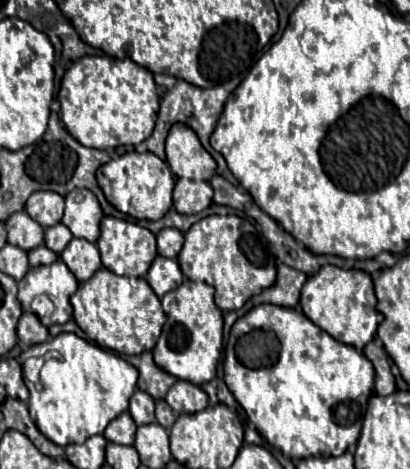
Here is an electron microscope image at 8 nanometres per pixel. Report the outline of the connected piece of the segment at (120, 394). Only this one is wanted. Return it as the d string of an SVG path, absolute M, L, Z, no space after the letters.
M58 334L50 342L36 344L32 348L28 348L22 354L22 358L44 356L48 350L58 350L62 354L62 360L48 360L44 364L44 368L40 372L40 380L44 384L44 390L36 390L34 386L28 386L28 390L30 390L30 400L28 400L30 418L34 420L34 424L38 424L38 430L58 446L84 444L90 436L102 434L112 418L116 418L118 414L128 410L128 400L136 390L138 370L132 364L128 364L126 360L122 360L118 354L104 350L88 340L82 340L76 334Z

